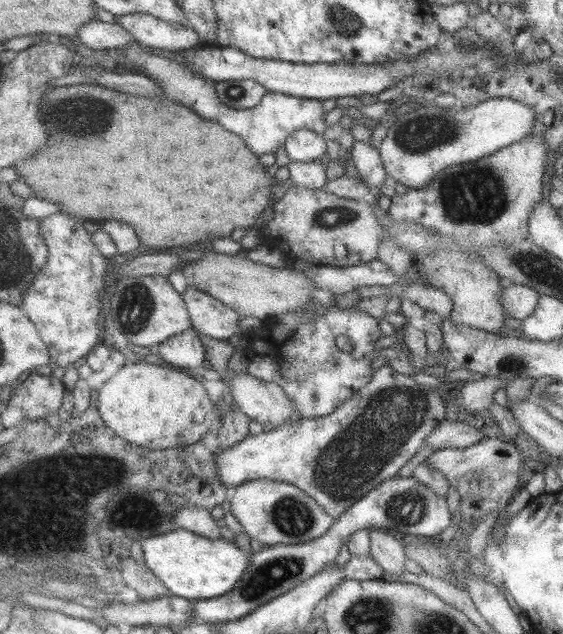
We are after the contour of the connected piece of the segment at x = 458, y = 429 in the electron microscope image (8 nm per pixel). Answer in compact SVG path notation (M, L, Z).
M443 420L424 438L428 448L462 449L472 446L490 432L483 432L470 424L461 421Z

